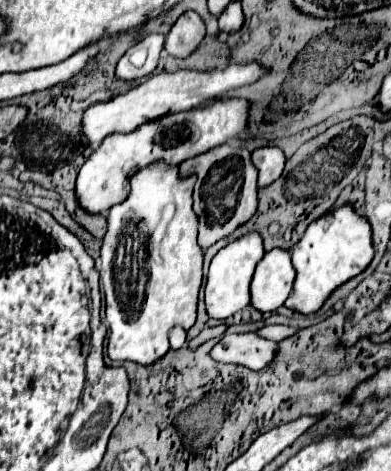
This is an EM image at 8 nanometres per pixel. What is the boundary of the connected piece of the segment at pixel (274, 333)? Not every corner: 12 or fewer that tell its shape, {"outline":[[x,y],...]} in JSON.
{"outline":[[263,326],[257,330],[267,340],[279,340],[295,334],[291,326]]}

